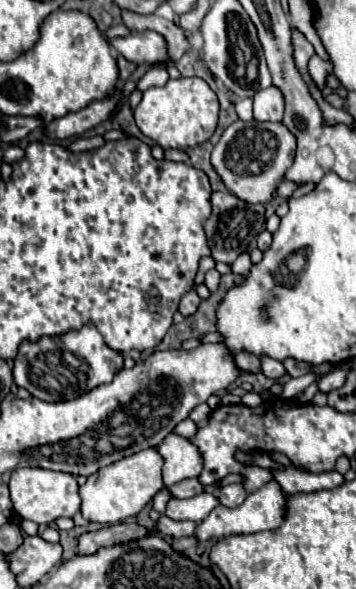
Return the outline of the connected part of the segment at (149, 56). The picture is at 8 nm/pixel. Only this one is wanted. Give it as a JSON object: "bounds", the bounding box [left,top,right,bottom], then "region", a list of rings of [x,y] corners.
{"bounds":[109,30,167,64],"region":[[[153,30],[131,32],[127,36],[113,38],[109,44],[117,52],[121,52],[129,62],[135,64],[153,64],[153,62],[163,62],[167,58],[165,40]]]}

